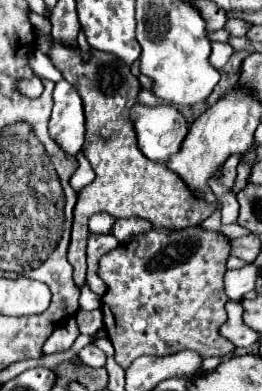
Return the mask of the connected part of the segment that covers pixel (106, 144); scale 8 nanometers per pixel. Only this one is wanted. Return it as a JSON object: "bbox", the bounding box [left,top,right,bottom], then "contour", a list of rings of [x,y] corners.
{"bbox":[48,42,214,288],"contour":[[[52,42],[48,50],[52,64],[64,74],[72,86],[84,98],[84,114],[88,120],[88,134],[84,144],[84,156],[92,164],[96,178],[92,184],[84,186],[78,194],[78,204],[74,208],[72,238],[68,246],[68,260],[76,266],[74,284],[80,288],[86,284],[86,240],[88,240],[88,220],[96,212],[108,212],[114,218],[144,218],[154,228],[182,230],[200,224],[214,212],[204,198],[196,198],[194,192],[184,184],[184,180],[168,170],[162,162],[152,162],[144,158],[138,148],[136,132],[128,122],[130,108],[138,104],[140,82],[130,72],[130,66],[118,60],[110,52],[90,48],[90,60],[82,60],[78,46]]]}

